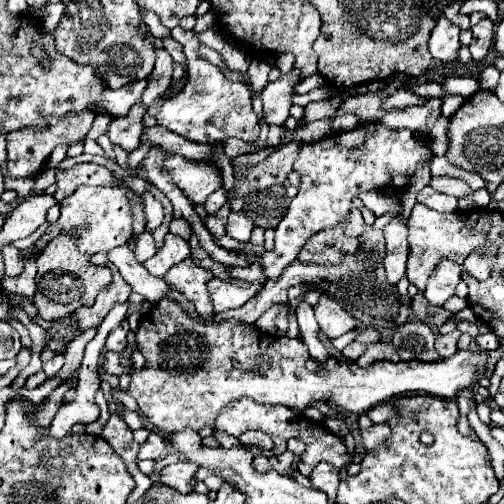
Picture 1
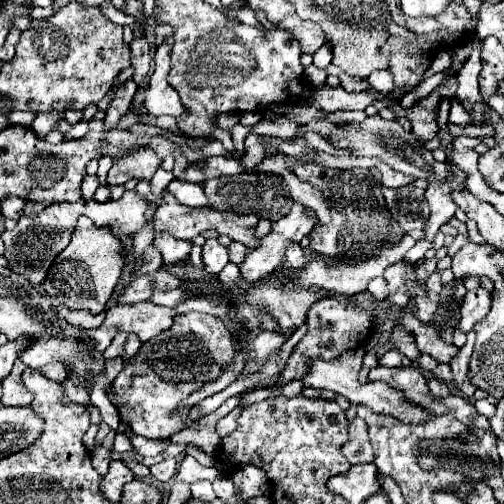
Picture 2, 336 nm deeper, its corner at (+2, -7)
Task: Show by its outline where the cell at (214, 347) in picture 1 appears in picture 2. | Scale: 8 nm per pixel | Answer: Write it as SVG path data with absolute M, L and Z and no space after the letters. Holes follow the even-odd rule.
M205 313L181 315L171 329L143 343L139 355L115 377L111 383L111 403L119 409L119 417L131 427L131 433L147 439L171 437L185 427L183 421L187 419L187 411L171 415L177 403L221 375L229 355L233 355L233 343L221 319Z

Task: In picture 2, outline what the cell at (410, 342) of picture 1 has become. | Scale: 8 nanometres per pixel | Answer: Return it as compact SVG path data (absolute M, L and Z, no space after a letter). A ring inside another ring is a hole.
M435 377L429 379L429 391L431 391L435 397L447 397L447 395L449 395L447 383L443 383L443 381L435 379Z

